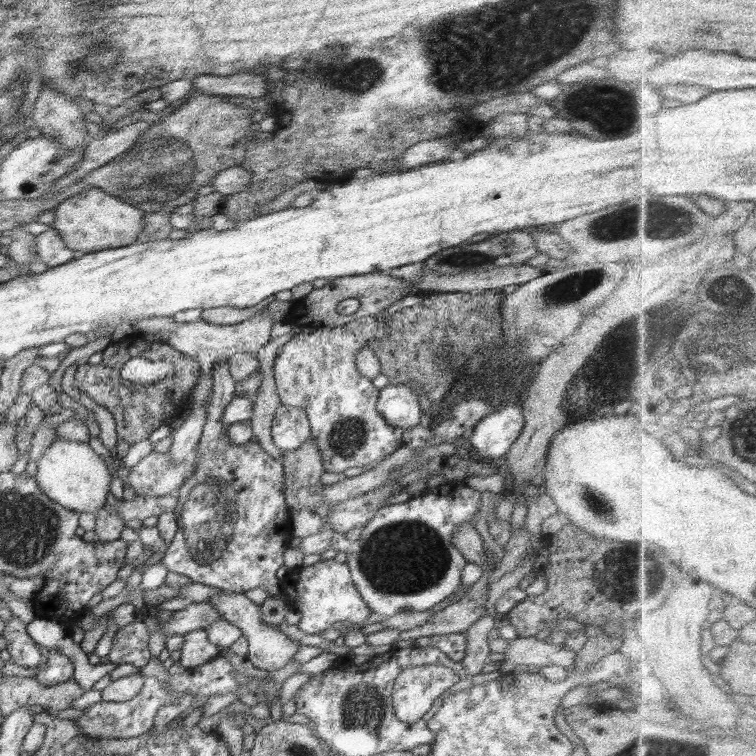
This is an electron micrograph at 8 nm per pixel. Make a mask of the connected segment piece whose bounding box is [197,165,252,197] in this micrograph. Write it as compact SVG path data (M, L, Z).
M240 165L224 168L219 171L210 183L198 186L199 195L218 192L224 196L245 190L252 181L252 174Z

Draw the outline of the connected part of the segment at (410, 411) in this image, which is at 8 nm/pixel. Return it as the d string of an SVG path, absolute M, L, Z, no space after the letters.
M406 384L382 387L376 408L386 422L396 428L406 430L420 424L418 397Z

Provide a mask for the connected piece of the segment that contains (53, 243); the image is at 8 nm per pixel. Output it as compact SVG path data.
M50 229L36 238L37 256L49 267L55 268L81 257L78 251L68 249L55 229Z

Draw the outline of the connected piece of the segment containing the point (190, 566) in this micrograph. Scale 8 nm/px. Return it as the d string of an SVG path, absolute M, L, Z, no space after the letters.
M220 359L220 361L212 367L213 383L212 395L210 395L211 401L208 403L206 424L204 424L204 428L202 428L202 436L200 436L200 440L198 442L198 452L200 453L200 458L198 458L198 462L196 462L196 466L194 466L195 474L189 480L186 480L186 483L178 490L178 493L175 493L175 495L178 496L178 504L176 504L173 513L178 520L178 530L176 530L176 534L172 539L172 542L167 545L167 550L164 553L164 557L161 562L168 570L172 572L184 574L184 576L188 576L188 578L194 582L210 585L211 587L219 588L219 590L222 591L230 591L231 593L245 593L248 592L248 590L254 590L254 588L258 588L258 586L260 586L260 588L266 588L270 594L270 597L272 597L274 594L281 592L279 579L276 577L276 572L278 572L278 568L284 564L283 554L284 551L289 548L289 541L293 537L293 528L290 525L291 512L289 511L285 501L285 492L282 490L282 488L285 487L285 477L283 472L284 468L280 460L276 460L262 448L256 436L252 436L252 438L250 438L246 444L242 444L242 446L234 446L234 444L230 442L227 432L227 425L221 420L222 414L224 414L224 408L232 400L232 396L234 396L235 393L234 377L232 377L232 373L230 373L228 362L229 359Z

